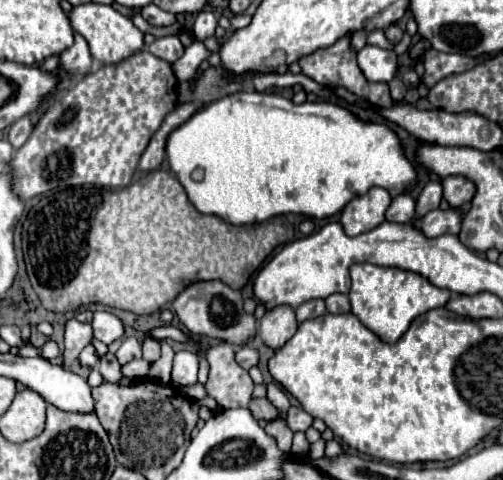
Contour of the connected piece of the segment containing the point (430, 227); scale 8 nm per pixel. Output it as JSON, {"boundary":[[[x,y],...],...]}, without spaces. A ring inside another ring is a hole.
{"boundary":[[[435,209],[435,211],[425,213],[423,217],[417,217],[413,221],[413,225],[417,229],[421,229],[425,237],[439,237],[445,233],[457,235],[461,229],[461,217],[459,217],[457,209],[449,209],[449,211]]]}

